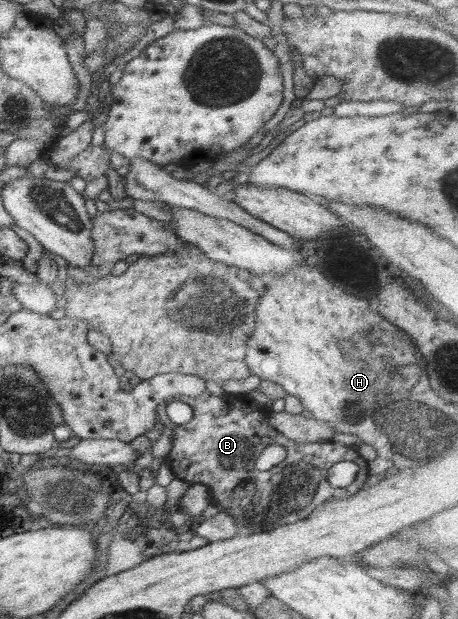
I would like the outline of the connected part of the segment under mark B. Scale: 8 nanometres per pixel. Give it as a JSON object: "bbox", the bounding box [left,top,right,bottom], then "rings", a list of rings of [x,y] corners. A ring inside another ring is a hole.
{"bbox":[156,390,370,532],"rings":[[[206,390],[198,397],[184,396],[184,402],[194,411],[194,418],[186,425],[174,424],[166,417],[166,405],[171,401],[160,401],[157,406],[156,428],[168,428],[173,431],[172,444],[169,446],[169,464],[175,478],[198,483],[208,488],[212,503],[219,505],[221,511],[236,518],[238,525],[246,526],[253,532],[269,531],[279,526],[305,519],[316,507],[331,498],[345,499],[363,488],[370,472],[368,461],[361,457],[355,448],[336,441],[294,442],[281,432],[270,427],[265,416],[271,411],[258,404],[252,395],[237,394],[227,397],[218,396]],[[349,460],[359,466],[358,474],[352,484],[346,488],[334,488],[327,479],[333,464]]]}

